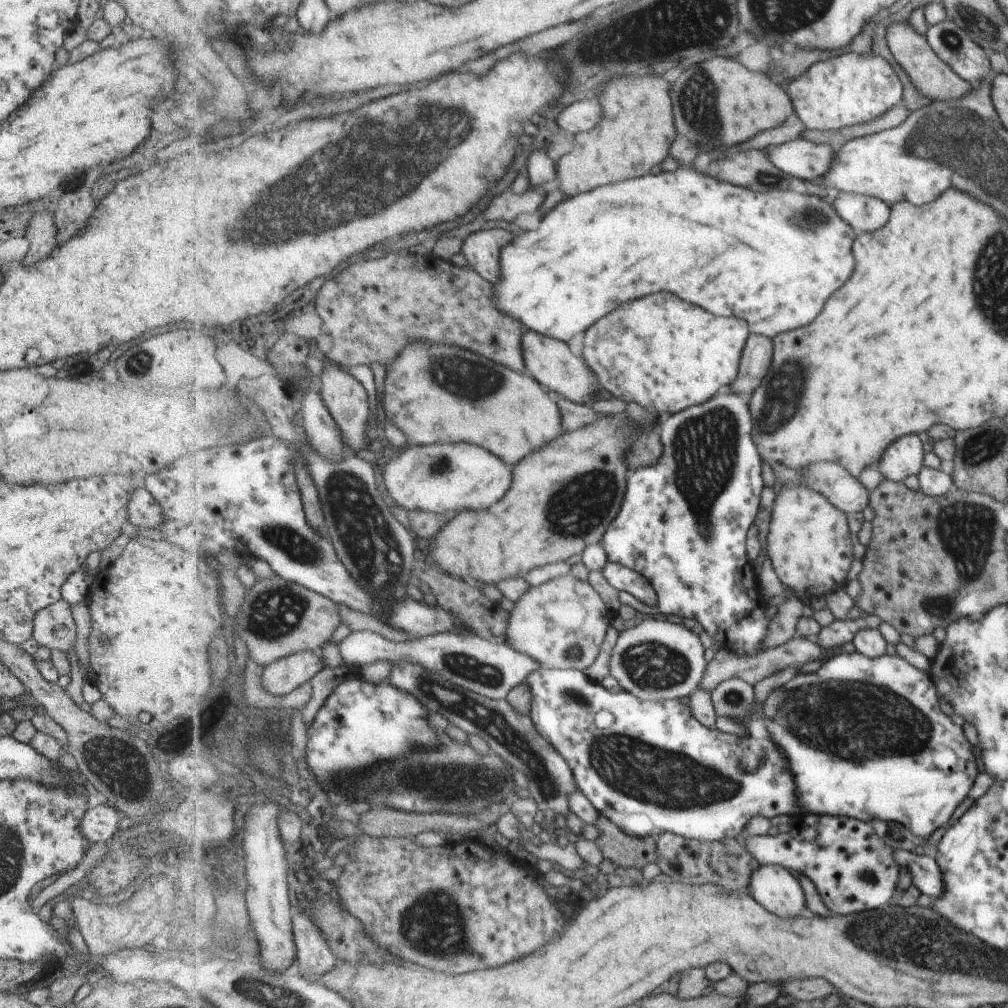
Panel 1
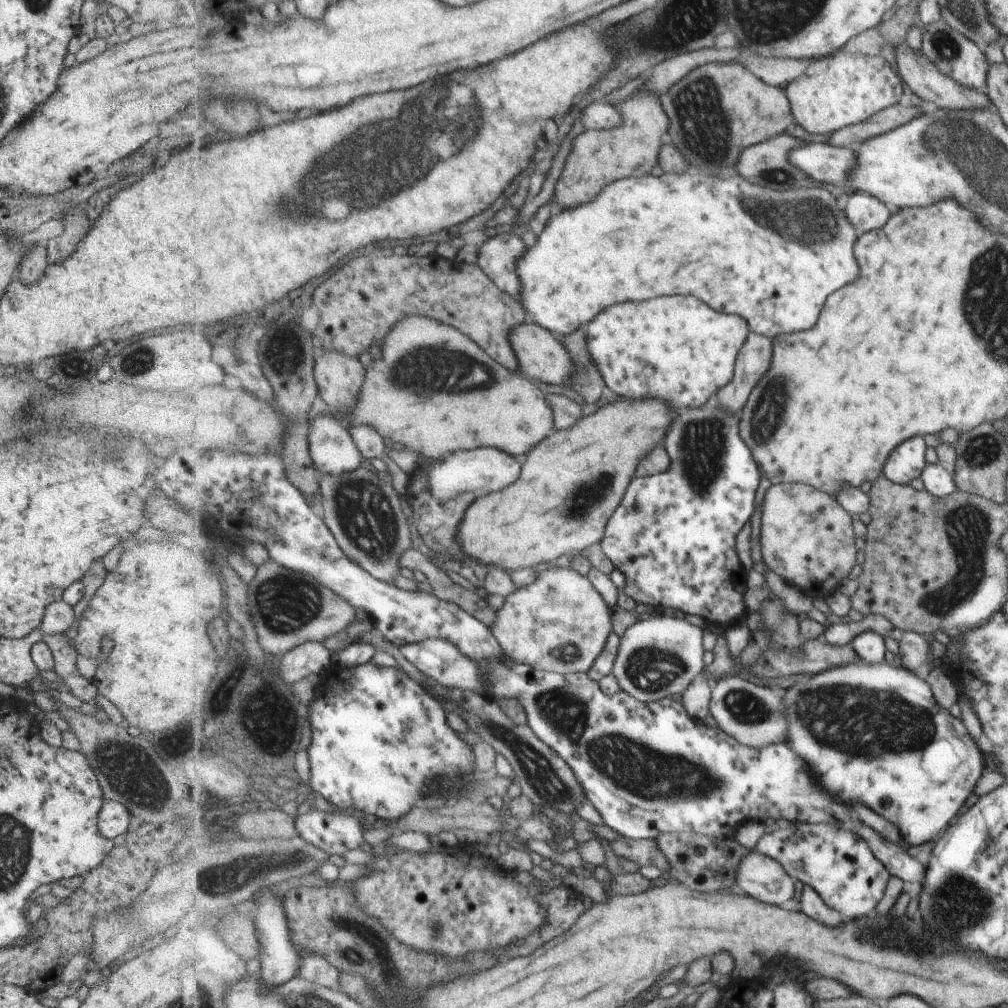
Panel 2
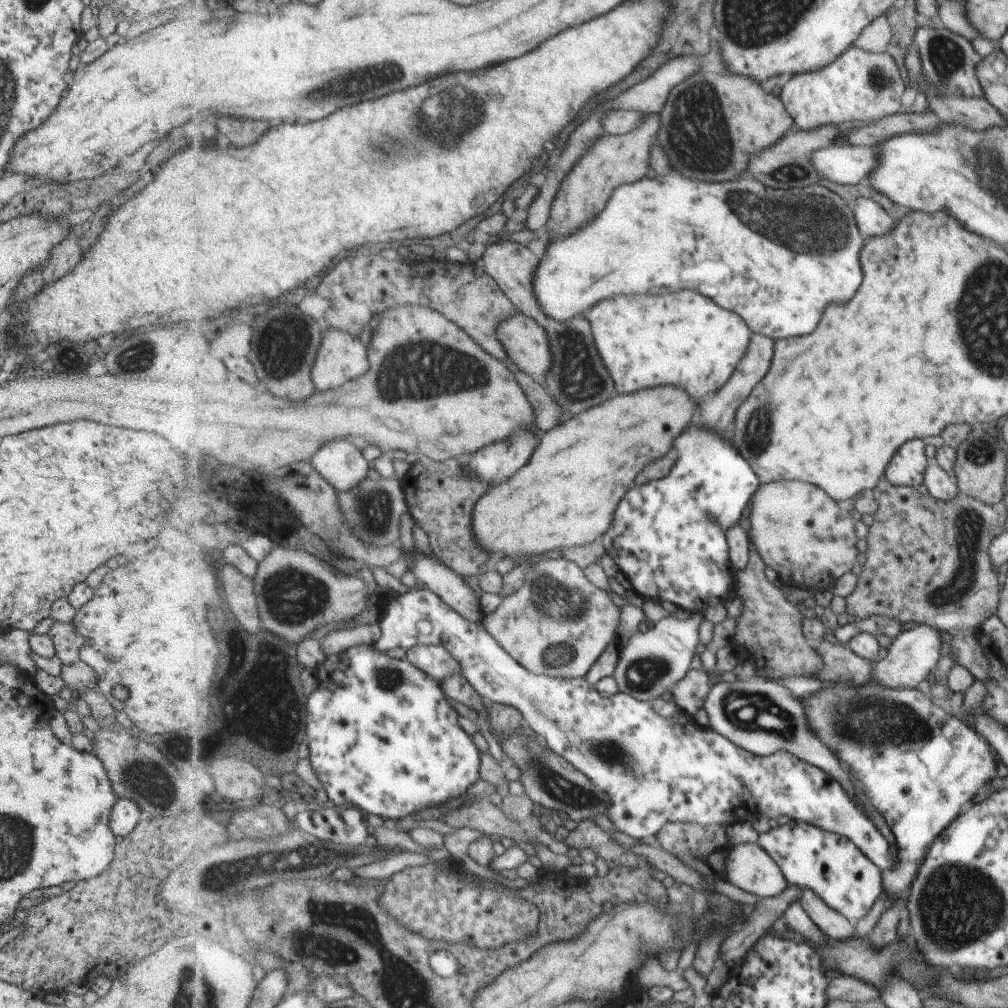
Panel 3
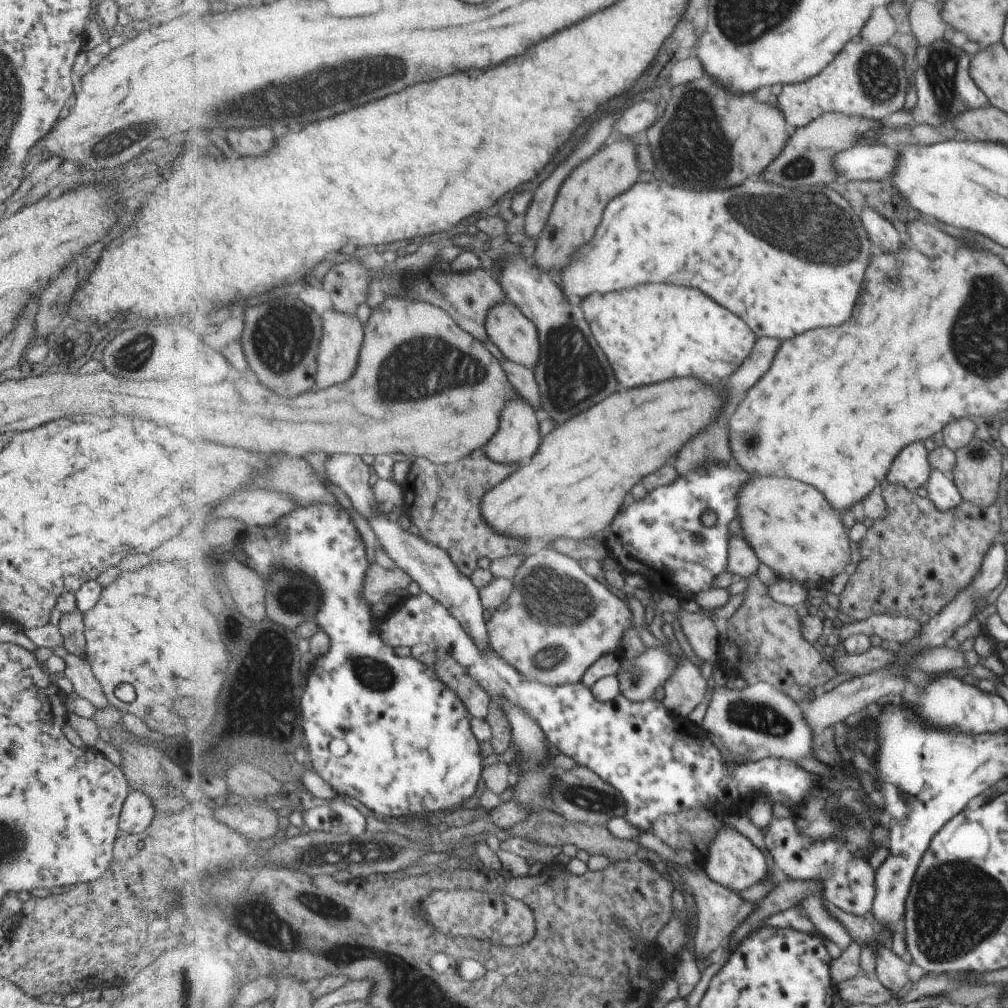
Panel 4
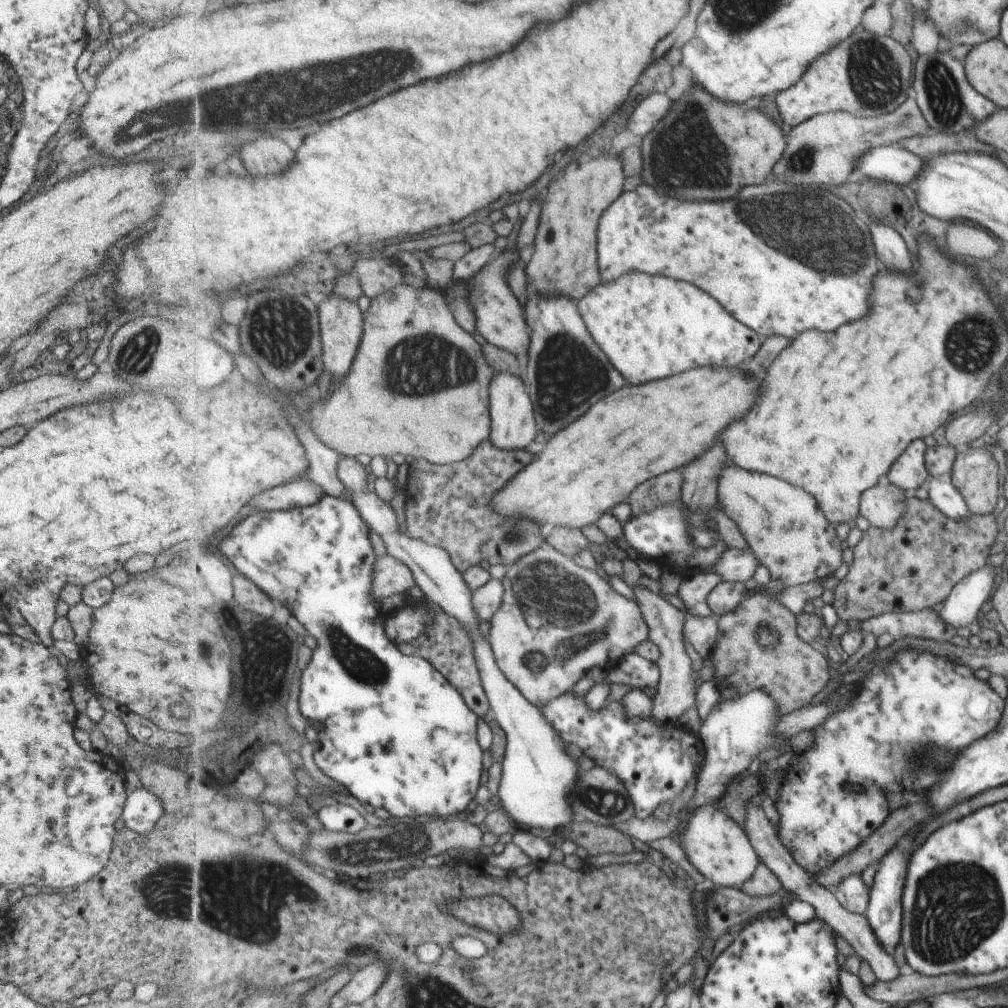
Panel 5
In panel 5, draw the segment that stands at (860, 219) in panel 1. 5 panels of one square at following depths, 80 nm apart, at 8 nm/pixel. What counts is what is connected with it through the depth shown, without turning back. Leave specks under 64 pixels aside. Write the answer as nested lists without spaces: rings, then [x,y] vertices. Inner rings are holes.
[[[871,226],[871,238],[878,253],[879,262],[889,271],[909,272],[911,270],[910,253],[899,234],[892,228],[885,226]]]

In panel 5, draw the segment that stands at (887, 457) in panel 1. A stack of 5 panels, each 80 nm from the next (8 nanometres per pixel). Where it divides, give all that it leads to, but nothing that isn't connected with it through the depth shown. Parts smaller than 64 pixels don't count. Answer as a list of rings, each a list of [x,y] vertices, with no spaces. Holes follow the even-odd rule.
[[[922,439],[912,440],[907,448],[890,464],[885,479],[895,486],[912,492],[929,478],[924,465],[927,447]]]

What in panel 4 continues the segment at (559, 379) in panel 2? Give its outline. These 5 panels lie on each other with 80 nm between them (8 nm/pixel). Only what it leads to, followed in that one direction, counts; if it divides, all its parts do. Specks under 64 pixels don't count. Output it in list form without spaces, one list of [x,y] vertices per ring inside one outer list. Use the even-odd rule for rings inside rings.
[[[507,296],[506,301],[493,305],[486,316],[485,328],[488,338],[499,348],[507,359],[527,368],[535,368],[541,361],[542,344],[538,326],[523,314],[523,311]]]

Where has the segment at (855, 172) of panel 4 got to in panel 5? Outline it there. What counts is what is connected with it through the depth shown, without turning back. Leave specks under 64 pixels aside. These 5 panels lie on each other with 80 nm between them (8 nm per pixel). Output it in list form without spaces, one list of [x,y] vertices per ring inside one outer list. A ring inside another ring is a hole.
[[[899,146],[875,147],[860,157],[856,170],[885,182],[909,186],[924,160]]]

